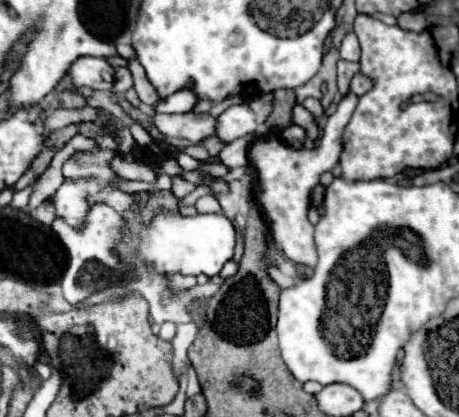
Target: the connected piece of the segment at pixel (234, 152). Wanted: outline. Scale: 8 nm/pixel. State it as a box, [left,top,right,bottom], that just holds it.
[217,133,257,169]

